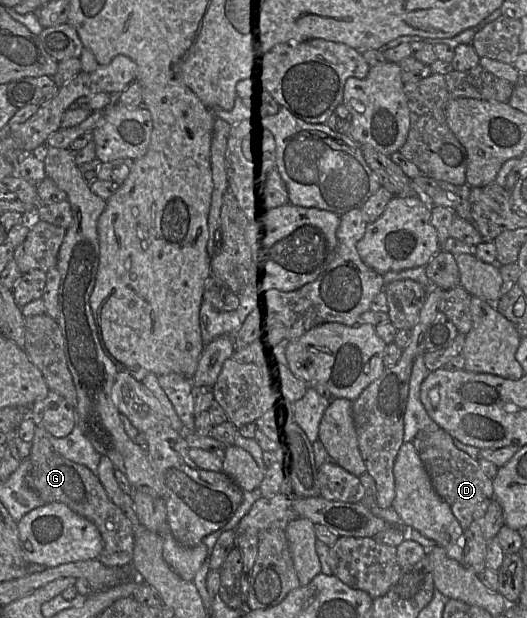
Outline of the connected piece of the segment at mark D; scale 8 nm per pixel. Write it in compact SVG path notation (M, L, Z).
M441 428L438 431L419 431L412 443L430 477L434 490L450 506L463 531L468 529L474 521L480 521L482 527L485 513L494 499L494 488L493 480L482 471L479 460L473 459L466 452L458 449L453 437Z

